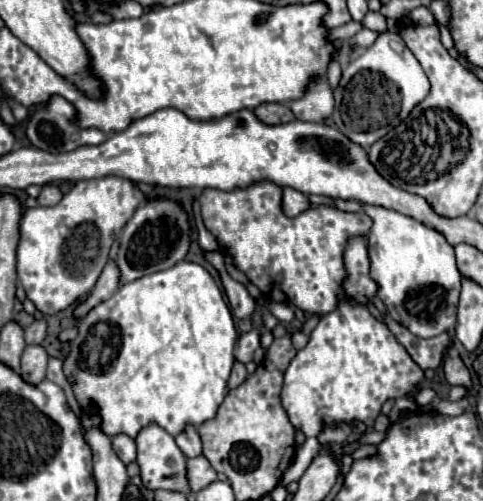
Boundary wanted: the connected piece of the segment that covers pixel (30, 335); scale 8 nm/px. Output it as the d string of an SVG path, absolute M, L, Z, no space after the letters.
M35 319L27 329L25 329L25 341L27 343L43 343L47 337L47 321L45 319Z

